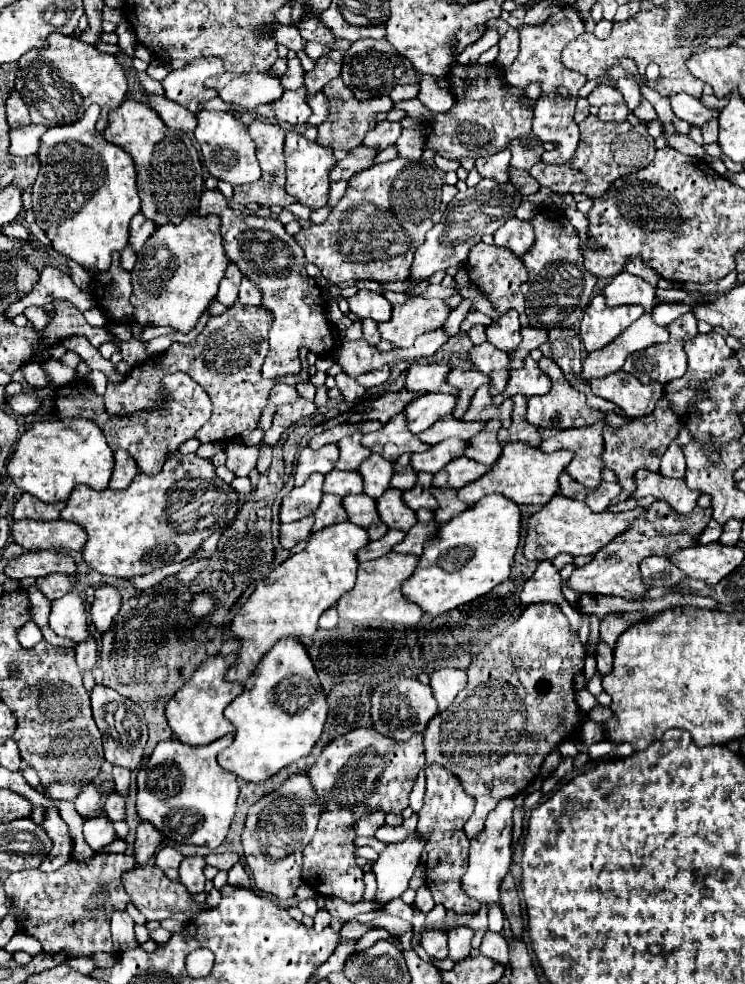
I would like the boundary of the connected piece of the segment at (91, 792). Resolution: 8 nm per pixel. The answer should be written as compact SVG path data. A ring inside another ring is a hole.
M85 784L79 792L79 796L75 798L75 806L77 806L77 812L83 816L83 818L95 818L95 816L105 816L103 812L97 814L99 810L99 788L95 784Z

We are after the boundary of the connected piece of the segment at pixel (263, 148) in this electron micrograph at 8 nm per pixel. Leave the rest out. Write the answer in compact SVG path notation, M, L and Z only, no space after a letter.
M255 120L249 128L247 128L251 140L255 142L255 150L257 150L257 160L259 160L259 166L263 170L263 176L253 182L253 184L245 184L245 186L237 186L235 188L235 196L233 196L233 202L241 204L241 206L247 206L249 202L257 202L261 206L287 206L287 204L293 204L295 198L291 198L287 192L285 192L285 160L283 160L283 144L285 144L285 130L279 126L279 124L271 124L267 120Z

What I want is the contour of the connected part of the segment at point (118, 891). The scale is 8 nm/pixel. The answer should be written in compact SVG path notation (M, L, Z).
M97 854L87 862L71 862L57 872L41 872L41 870L21 870L13 872L5 880L5 892L13 900L17 912L25 910L29 914L29 920L25 924L19 924L19 932L27 932L29 936L37 938L43 944L43 950L47 954L59 954L65 952L67 958L79 958L79 952L71 948L71 932L75 924L85 920L111 920L111 914L115 910L127 908L127 894L121 884L121 860L127 860L127 870L135 866L133 856L129 854Z

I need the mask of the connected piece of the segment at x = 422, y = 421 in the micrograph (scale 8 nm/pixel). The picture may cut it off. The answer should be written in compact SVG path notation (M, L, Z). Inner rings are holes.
M423 394L415 398L405 410L409 420L409 430L413 434L427 430L439 418L451 414L455 404L457 404L457 396L453 394Z

